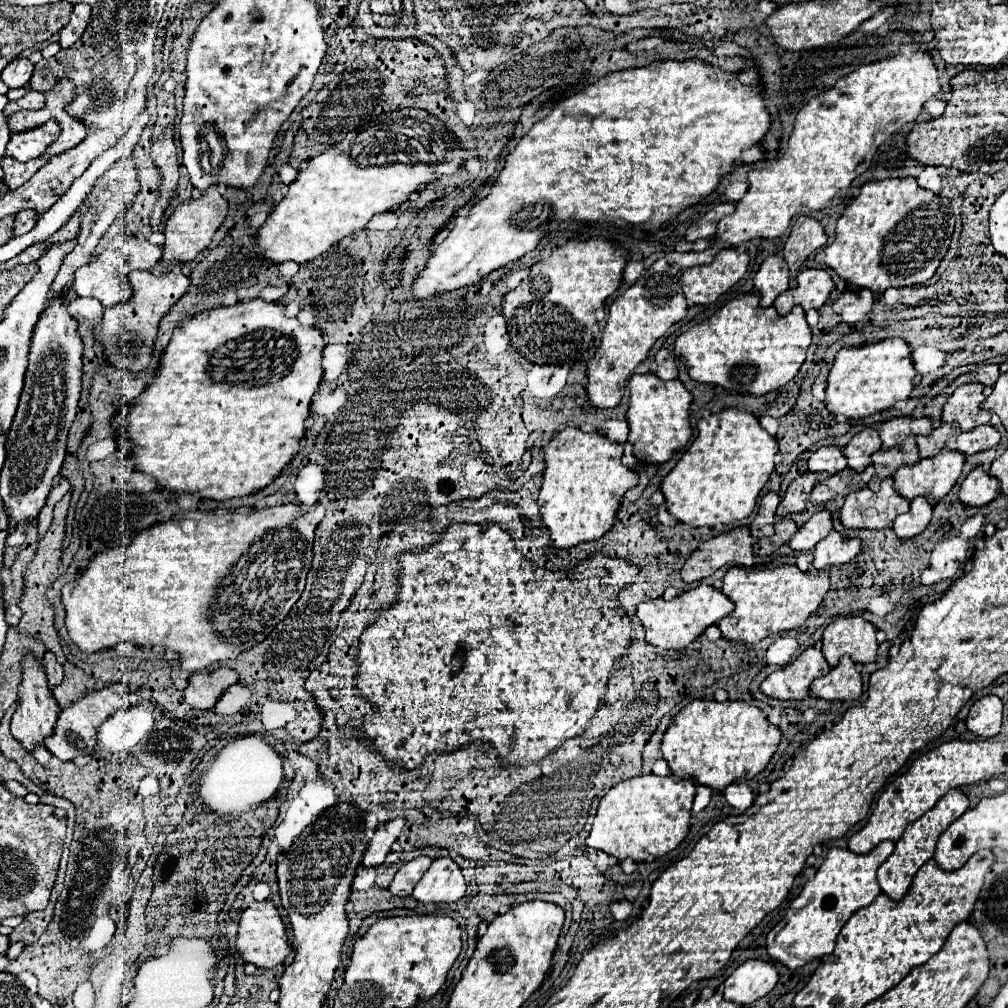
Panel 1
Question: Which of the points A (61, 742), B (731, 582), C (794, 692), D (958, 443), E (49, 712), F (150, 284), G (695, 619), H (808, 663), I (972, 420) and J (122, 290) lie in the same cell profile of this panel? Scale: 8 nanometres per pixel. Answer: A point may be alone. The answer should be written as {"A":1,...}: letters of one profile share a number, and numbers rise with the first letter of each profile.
{"A":1,"B":2,"C":3,"D":4,"E":5,"F":6,"G":7,"H":3,"I":8,"J":9}

